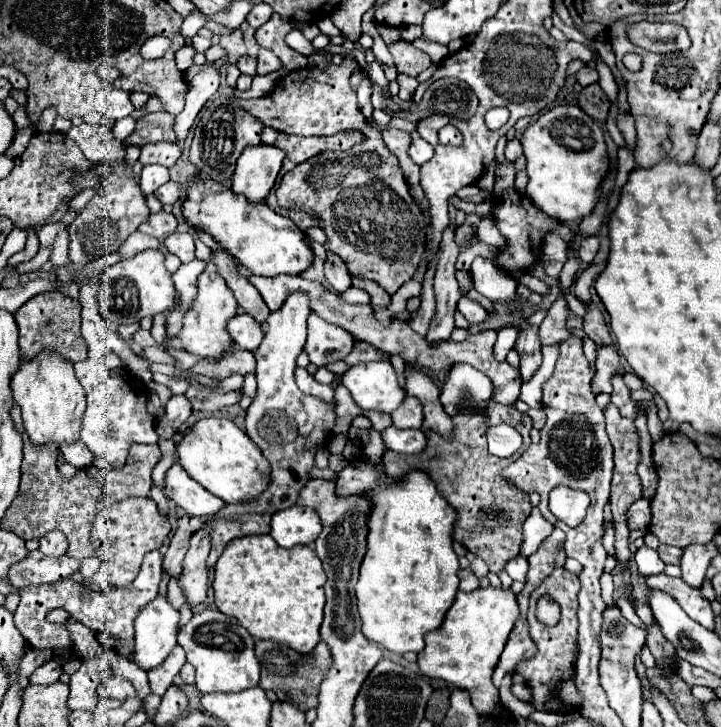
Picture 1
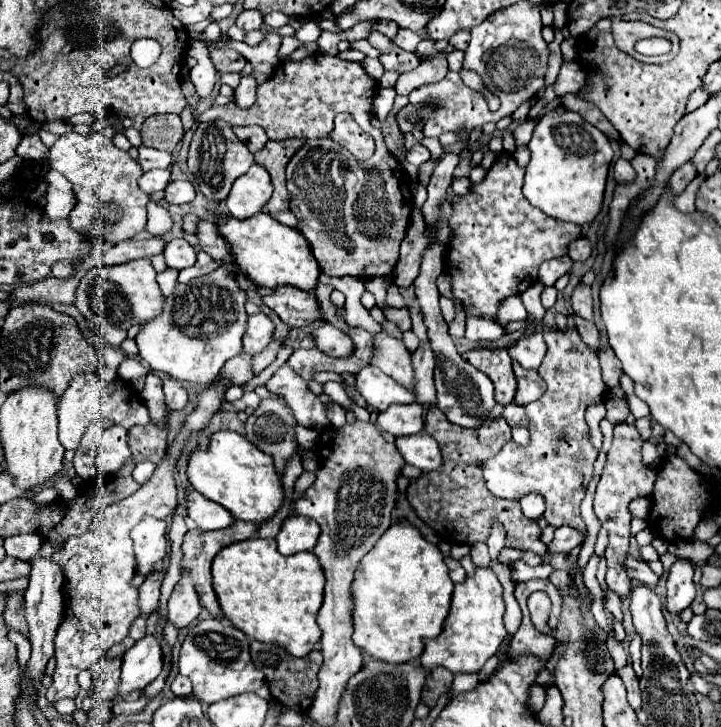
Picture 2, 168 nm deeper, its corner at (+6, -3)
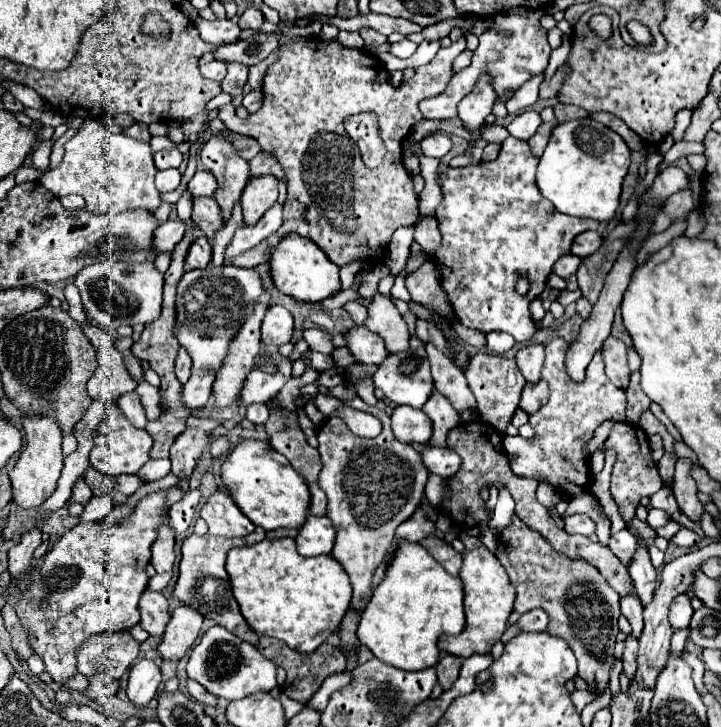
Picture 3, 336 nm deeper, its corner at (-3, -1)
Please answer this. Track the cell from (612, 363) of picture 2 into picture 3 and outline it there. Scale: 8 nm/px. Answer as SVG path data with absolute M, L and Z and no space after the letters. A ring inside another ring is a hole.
M620 314L614 318L614 324L612 324L612 336L614 338L618 338L618 340L622 340L628 348L632 346L632 340L630 340L630 334L626 332L626 328L624 328L624 324L622 324L622 318L620 318Z

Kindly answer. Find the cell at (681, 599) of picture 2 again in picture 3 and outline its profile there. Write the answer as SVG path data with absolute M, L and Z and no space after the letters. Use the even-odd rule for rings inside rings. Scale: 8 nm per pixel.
M682 592L674 598L670 604L670 624L672 628L688 628L690 618L692 618L692 606L690 606L690 594Z

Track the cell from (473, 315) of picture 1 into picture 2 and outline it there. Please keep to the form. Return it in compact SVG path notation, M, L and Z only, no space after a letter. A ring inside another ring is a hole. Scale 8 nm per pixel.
M467 316L467 332L465 338L471 342L495 342L503 336L503 328L499 324L493 324L493 320L477 320L477 316Z

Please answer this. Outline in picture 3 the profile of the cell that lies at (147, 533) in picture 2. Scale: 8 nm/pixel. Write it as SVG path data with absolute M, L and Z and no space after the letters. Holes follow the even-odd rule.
M190 490L180 502L176 502L170 508L170 528L174 530L174 536L180 536L188 530L198 502L200 502L200 490Z

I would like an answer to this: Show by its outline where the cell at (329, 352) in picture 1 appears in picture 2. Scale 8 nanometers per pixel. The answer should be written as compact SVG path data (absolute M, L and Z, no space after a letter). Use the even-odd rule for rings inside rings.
M325 324L321 328L317 328L313 332L313 338L317 342L317 348L329 356L335 356L335 358L349 358L353 352L355 352L355 346L353 346L353 340L341 332L339 328L331 326L331 324Z

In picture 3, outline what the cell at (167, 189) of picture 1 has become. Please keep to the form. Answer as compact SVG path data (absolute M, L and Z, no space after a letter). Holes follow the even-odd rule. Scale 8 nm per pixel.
M198 170L188 182L188 192L192 194L192 198L212 196L214 190L216 190L216 180L208 170Z

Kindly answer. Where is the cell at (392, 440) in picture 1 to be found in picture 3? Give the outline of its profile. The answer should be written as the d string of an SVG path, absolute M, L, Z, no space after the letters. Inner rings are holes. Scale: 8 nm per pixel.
M426 444L422 450L422 464L432 472L442 478L450 478L458 472L460 468L460 456L448 448L440 446L430 446Z

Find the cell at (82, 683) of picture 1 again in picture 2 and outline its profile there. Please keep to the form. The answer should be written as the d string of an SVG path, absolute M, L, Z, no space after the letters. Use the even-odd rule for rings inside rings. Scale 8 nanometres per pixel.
M227 378L215 380L213 386L205 388L197 396L195 410L183 420L179 434L175 436L173 444L167 448L165 458L157 464L149 482L145 482L135 494L129 498L115 502L103 508L91 522L89 532L83 536L71 536L65 540L63 548L51 556L51 560L63 572L63 598L65 598L65 612L63 620L55 634L55 672L53 684L47 688L47 700L55 702L61 698L77 698L81 688L77 684L77 674L83 668L95 664L105 650L119 644L123 638L129 636L129 628L133 620L139 616L137 612L137 590L131 586L135 576L135 552L131 530L141 522L143 516L167 518L169 512L177 506L177 484L175 484L175 466L179 462L181 450L187 440L205 430L211 424L211 418L221 410L225 402L225 392L231 386Z

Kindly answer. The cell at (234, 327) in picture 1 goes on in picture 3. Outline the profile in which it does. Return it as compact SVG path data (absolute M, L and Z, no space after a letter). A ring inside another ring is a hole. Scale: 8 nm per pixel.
M270 306L262 322L262 344L264 346L280 346L292 340L294 322L292 314L282 306Z

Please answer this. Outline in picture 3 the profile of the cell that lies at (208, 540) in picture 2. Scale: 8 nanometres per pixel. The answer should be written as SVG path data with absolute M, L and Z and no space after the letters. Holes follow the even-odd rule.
M192 534L192 536L188 536L184 540L184 544L182 544L180 576L178 576L178 582L176 582L176 588L174 588L174 596L180 602L184 602L184 604L194 606L204 618L212 618L216 624L224 626L226 630L238 634L242 640L246 640L246 642L250 642L250 644L256 646L256 642L258 642L260 636L254 630L250 630L250 626L242 618L240 608L238 608L238 602L232 596L232 586L228 582L228 574L224 570L226 552L230 548L244 546L244 544L246 544L244 538L222 538L222 536L212 536L212 534L204 534L204 536ZM206 578L218 580L220 586L202 586L202 582Z

